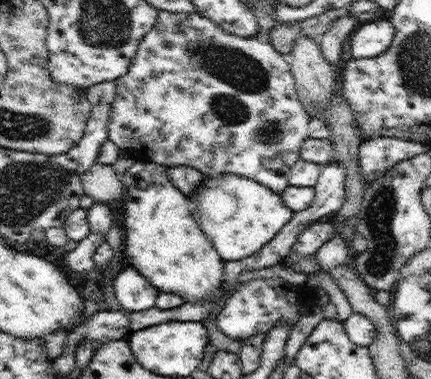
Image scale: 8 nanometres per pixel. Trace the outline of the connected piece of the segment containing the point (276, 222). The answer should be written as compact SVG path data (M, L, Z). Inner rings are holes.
M223 173L219 176L206 174L192 196L198 222L210 238L214 249L224 262L239 261L258 253L292 219L295 211L286 207L281 194L274 193L258 181Z

